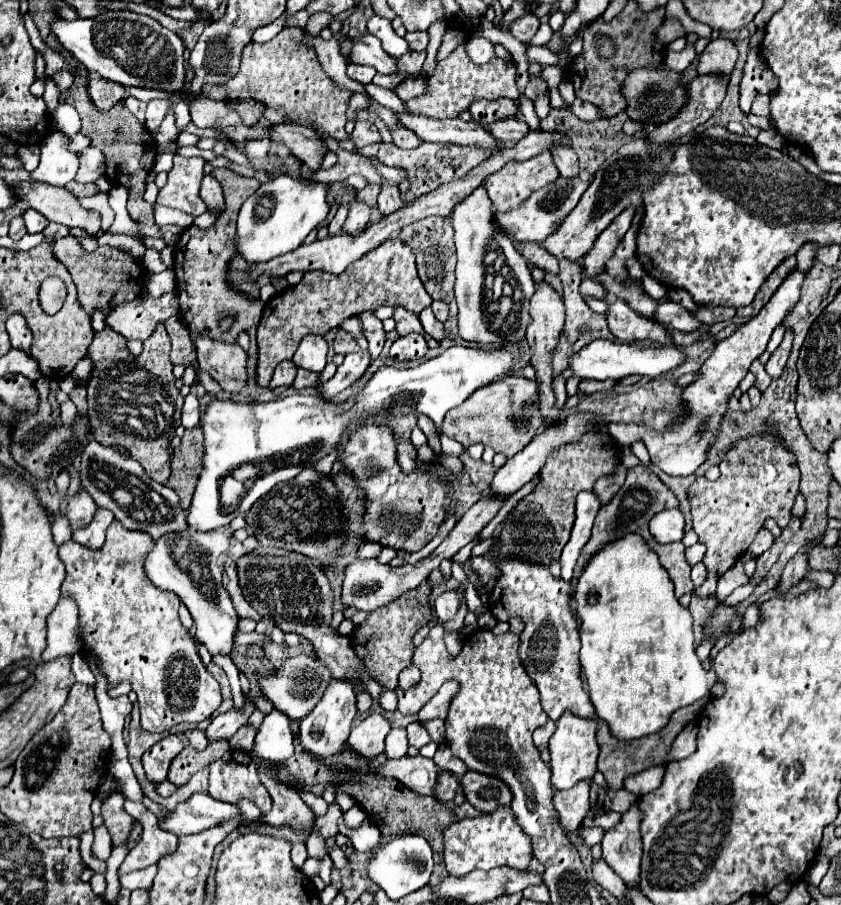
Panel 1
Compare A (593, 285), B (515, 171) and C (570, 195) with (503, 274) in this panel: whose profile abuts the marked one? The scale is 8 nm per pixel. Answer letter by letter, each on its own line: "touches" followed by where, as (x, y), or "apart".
A: apart
B: touches (487, 196)
C: touches (499, 228)

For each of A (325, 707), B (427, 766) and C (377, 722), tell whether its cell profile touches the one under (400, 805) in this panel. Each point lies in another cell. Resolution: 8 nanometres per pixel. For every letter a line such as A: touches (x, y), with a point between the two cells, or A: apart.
A: touches (335, 754)
B: touches (398, 780)
C: touches (362, 756)

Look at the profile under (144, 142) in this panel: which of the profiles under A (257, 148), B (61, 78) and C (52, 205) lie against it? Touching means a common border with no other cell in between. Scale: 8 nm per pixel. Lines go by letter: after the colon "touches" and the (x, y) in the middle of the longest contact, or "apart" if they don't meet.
A: apart
B: touches (72, 84)
C: apart

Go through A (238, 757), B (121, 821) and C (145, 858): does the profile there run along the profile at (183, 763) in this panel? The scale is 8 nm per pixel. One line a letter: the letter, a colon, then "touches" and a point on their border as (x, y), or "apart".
A: touches (219, 758)
B: apart
C: apart

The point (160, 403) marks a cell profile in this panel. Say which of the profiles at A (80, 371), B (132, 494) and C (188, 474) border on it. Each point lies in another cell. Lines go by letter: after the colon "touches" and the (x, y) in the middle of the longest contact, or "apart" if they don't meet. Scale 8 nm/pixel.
A: touches (91, 366)
B: touches (145, 470)
C: touches (170, 466)

